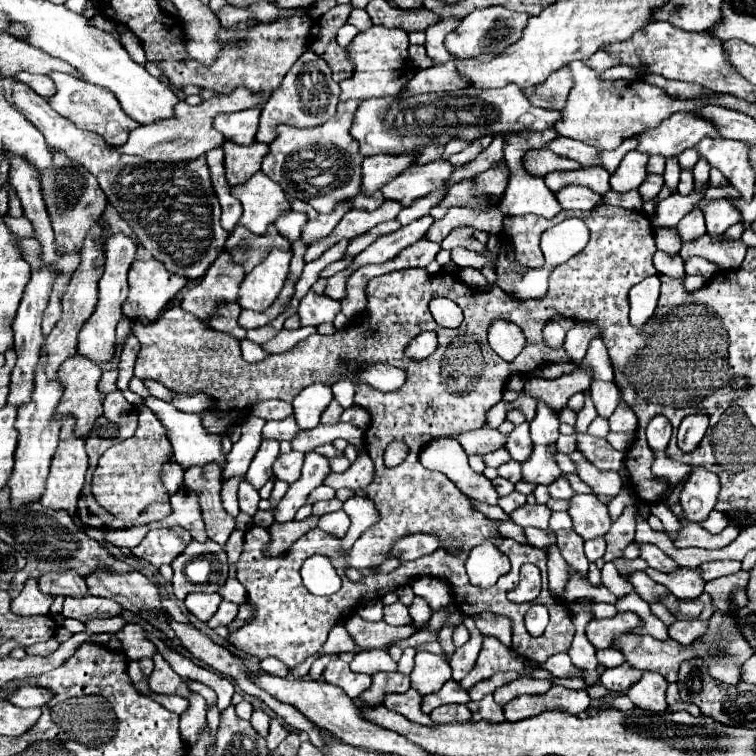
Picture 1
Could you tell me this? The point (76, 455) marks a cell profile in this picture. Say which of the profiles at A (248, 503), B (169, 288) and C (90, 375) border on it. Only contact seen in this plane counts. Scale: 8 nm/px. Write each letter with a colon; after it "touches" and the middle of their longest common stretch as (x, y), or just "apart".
A: apart
B: apart
C: touches (74, 426)

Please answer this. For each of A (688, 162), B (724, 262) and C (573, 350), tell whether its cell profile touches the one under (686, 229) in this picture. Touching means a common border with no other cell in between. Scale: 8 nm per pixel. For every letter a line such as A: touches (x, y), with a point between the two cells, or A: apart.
A: apart
B: touches (694, 240)
C: apart

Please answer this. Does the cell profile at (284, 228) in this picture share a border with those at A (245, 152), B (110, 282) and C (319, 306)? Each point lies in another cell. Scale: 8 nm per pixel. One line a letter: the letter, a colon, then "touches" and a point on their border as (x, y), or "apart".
A: apart
B: apart
C: apart

